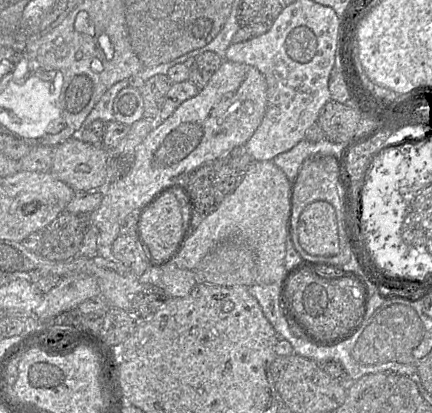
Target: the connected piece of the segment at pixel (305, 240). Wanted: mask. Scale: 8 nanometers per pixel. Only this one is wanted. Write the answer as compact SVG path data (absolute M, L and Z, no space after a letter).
M315 201L301 213L298 227L301 247L314 257L333 257L340 252L336 211L326 201Z

